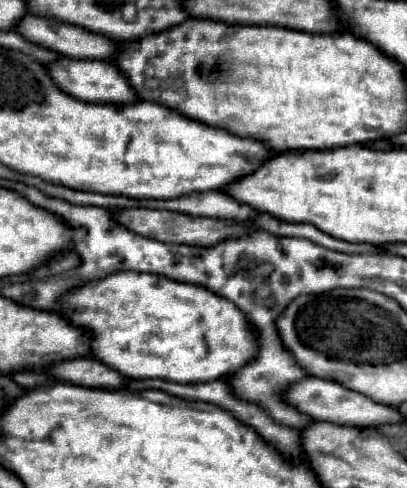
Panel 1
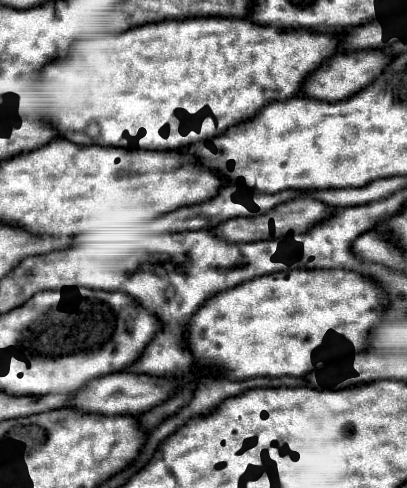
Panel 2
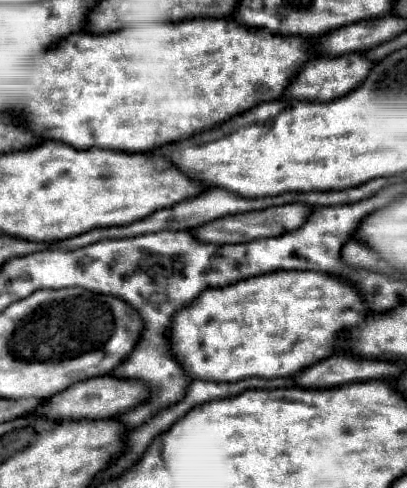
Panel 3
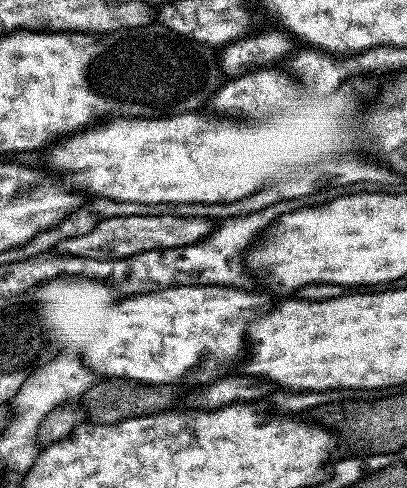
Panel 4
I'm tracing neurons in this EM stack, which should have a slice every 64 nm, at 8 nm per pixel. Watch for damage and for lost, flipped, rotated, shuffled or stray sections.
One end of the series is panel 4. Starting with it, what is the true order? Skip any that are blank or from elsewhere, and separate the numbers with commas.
4, 1, 3, 2

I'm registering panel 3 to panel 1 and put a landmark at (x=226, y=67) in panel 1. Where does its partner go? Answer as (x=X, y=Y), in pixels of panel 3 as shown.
(x=180, y=67)

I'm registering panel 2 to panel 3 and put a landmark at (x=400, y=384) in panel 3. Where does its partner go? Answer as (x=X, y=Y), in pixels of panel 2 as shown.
(x=400, y=384)

